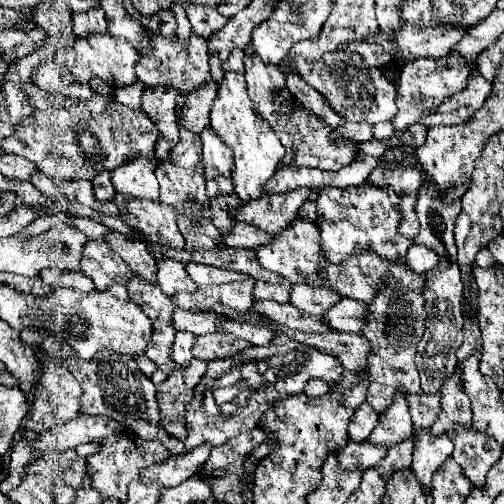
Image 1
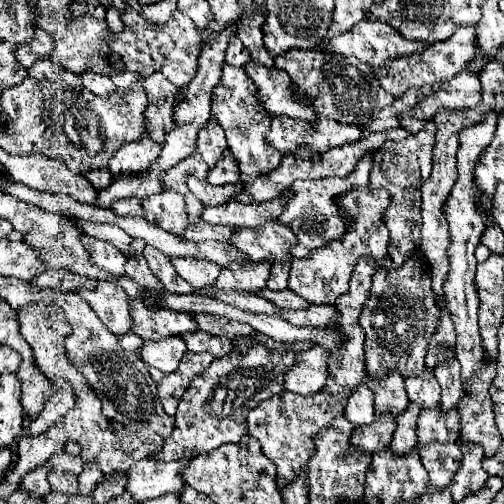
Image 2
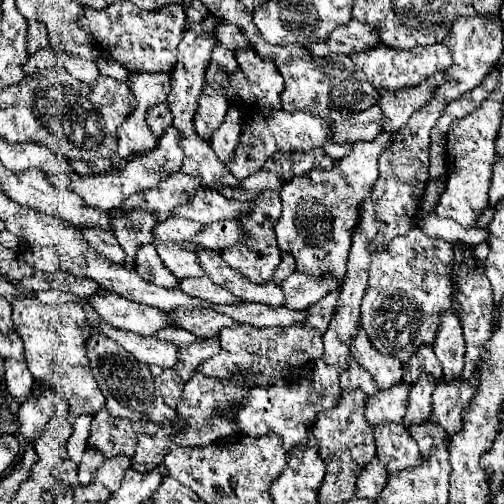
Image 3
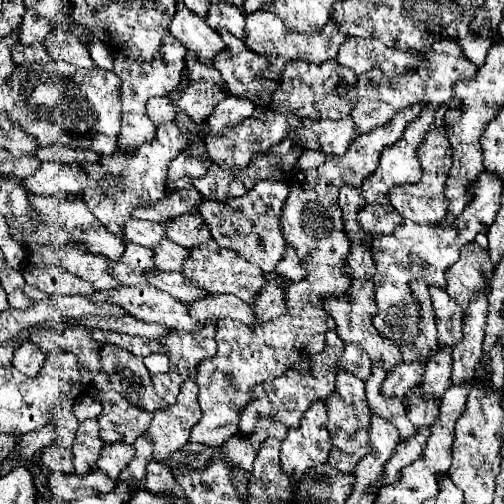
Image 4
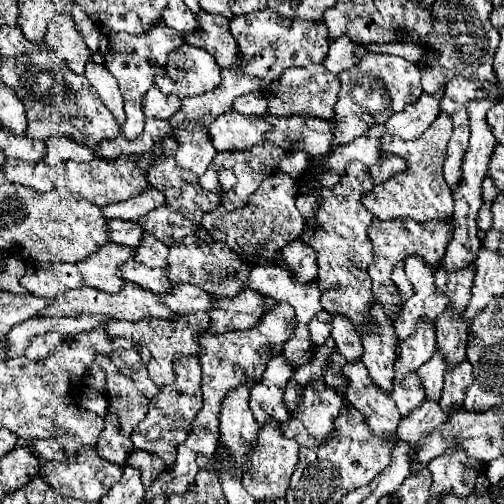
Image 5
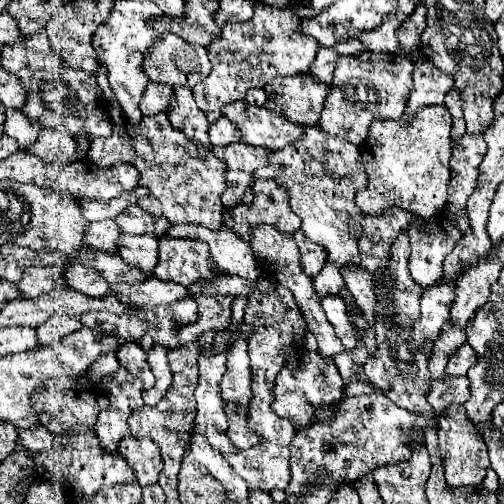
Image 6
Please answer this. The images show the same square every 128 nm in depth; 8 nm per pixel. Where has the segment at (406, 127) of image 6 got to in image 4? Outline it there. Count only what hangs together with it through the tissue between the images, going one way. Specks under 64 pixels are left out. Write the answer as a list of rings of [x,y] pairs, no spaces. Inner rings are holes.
[[[432,128],[422,144],[416,150],[420,166],[422,166],[422,178],[416,184],[402,184],[402,186],[394,186],[388,192],[388,202],[400,212],[400,216],[404,220],[412,220],[418,224],[432,224],[432,222],[440,222],[446,218],[448,214],[448,198],[444,194],[444,180],[448,178],[448,168],[452,166],[452,148],[446,136],[446,128]]]

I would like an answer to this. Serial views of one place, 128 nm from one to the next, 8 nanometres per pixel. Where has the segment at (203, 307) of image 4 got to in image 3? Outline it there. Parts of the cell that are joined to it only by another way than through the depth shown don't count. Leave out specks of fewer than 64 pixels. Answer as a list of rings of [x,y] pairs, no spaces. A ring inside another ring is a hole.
[[[238,302],[238,304],[214,304],[218,314],[226,314],[240,324],[250,324],[254,328],[270,328],[270,326],[292,326],[304,320],[306,312],[292,312],[288,308],[268,308],[266,304]]]

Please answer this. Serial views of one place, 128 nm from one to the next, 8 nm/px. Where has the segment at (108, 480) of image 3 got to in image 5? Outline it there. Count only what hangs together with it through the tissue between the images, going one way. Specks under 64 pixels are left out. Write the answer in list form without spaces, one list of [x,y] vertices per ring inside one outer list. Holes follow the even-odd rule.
[[[110,410],[106,412],[104,430],[98,436],[96,450],[104,460],[114,464],[126,464],[128,454],[132,452],[132,440],[120,432],[120,418]]]

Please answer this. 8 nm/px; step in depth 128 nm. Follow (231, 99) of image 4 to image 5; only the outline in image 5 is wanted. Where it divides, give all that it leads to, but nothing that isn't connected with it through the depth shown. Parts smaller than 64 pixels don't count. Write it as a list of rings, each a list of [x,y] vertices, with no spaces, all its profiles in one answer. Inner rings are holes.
[[[252,92],[248,96],[240,96],[234,102],[236,112],[254,112],[254,114],[264,114],[266,112],[266,100],[262,92]]]

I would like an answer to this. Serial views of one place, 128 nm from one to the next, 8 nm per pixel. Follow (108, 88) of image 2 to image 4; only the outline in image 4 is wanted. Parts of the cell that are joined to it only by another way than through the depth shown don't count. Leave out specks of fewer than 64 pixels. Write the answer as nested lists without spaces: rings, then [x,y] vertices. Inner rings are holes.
[[[52,28],[44,44],[54,60],[64,60],[80,68],[94,68],[88,48],[76,36],[72,36],[66,28]]]

